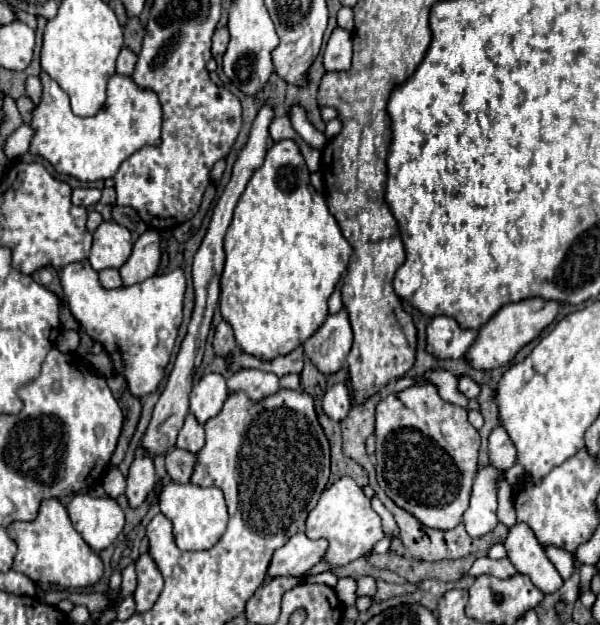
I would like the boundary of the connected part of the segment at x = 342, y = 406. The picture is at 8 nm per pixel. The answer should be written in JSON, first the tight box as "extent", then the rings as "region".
{"extent":[324,382,352,422],"region":[[[338,382],[334,386],[330,386],[326,390],[326,396],[324,396],[324,412],[328,418],[332,418],[334,422],[340,422],[346,418],[352,402],[350,402],[350,392],[348,392],[348,386]]]}

